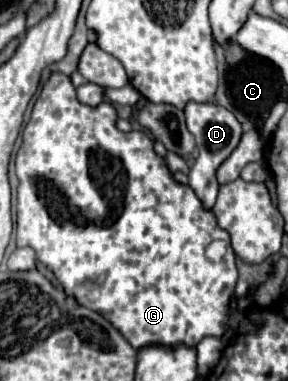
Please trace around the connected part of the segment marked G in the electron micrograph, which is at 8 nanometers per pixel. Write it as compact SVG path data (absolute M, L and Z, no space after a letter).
M62 72L50 74L50 78L44 82L42 92L32 108L30 122L26 124L26 128L22 132L22 146L16 154L16 176L20 180L18 212L16 212L18 214L18 248L22 248L22 246L34 248L38 260L54 272L54 276L62 284L64 292L70 294L72 298L76 298L78 304L102 314L116 330L120 330L120 334L136 350L142 350L146 346L156 346L156 344L170 346L170 348L184 344L188 348L194 348L202 338L222 336L229 328L235 329L239 333L256 330L256 326L248 320L245 314L232 310L228 306L230 298L232 298L232 290L236 286L236 278L238 278L234 250L228 248L228 260L222 260L218 264L208 262L208 258L204 256L204 248L210 240L214 240L214 238L230 240L230 234L216 224L212 208L206 210L206 206L202 206L202 200L194 194L194 190L190 186L182 186L180 182L174 180L172 172L166 166L166 160L154 152L154 142L144 132L120 132L116 128L116 120L118 120L118 112L110 102L102 102L98 106L86 106L86 104L78 102L76 86L72 84L70 76L66 76Z

